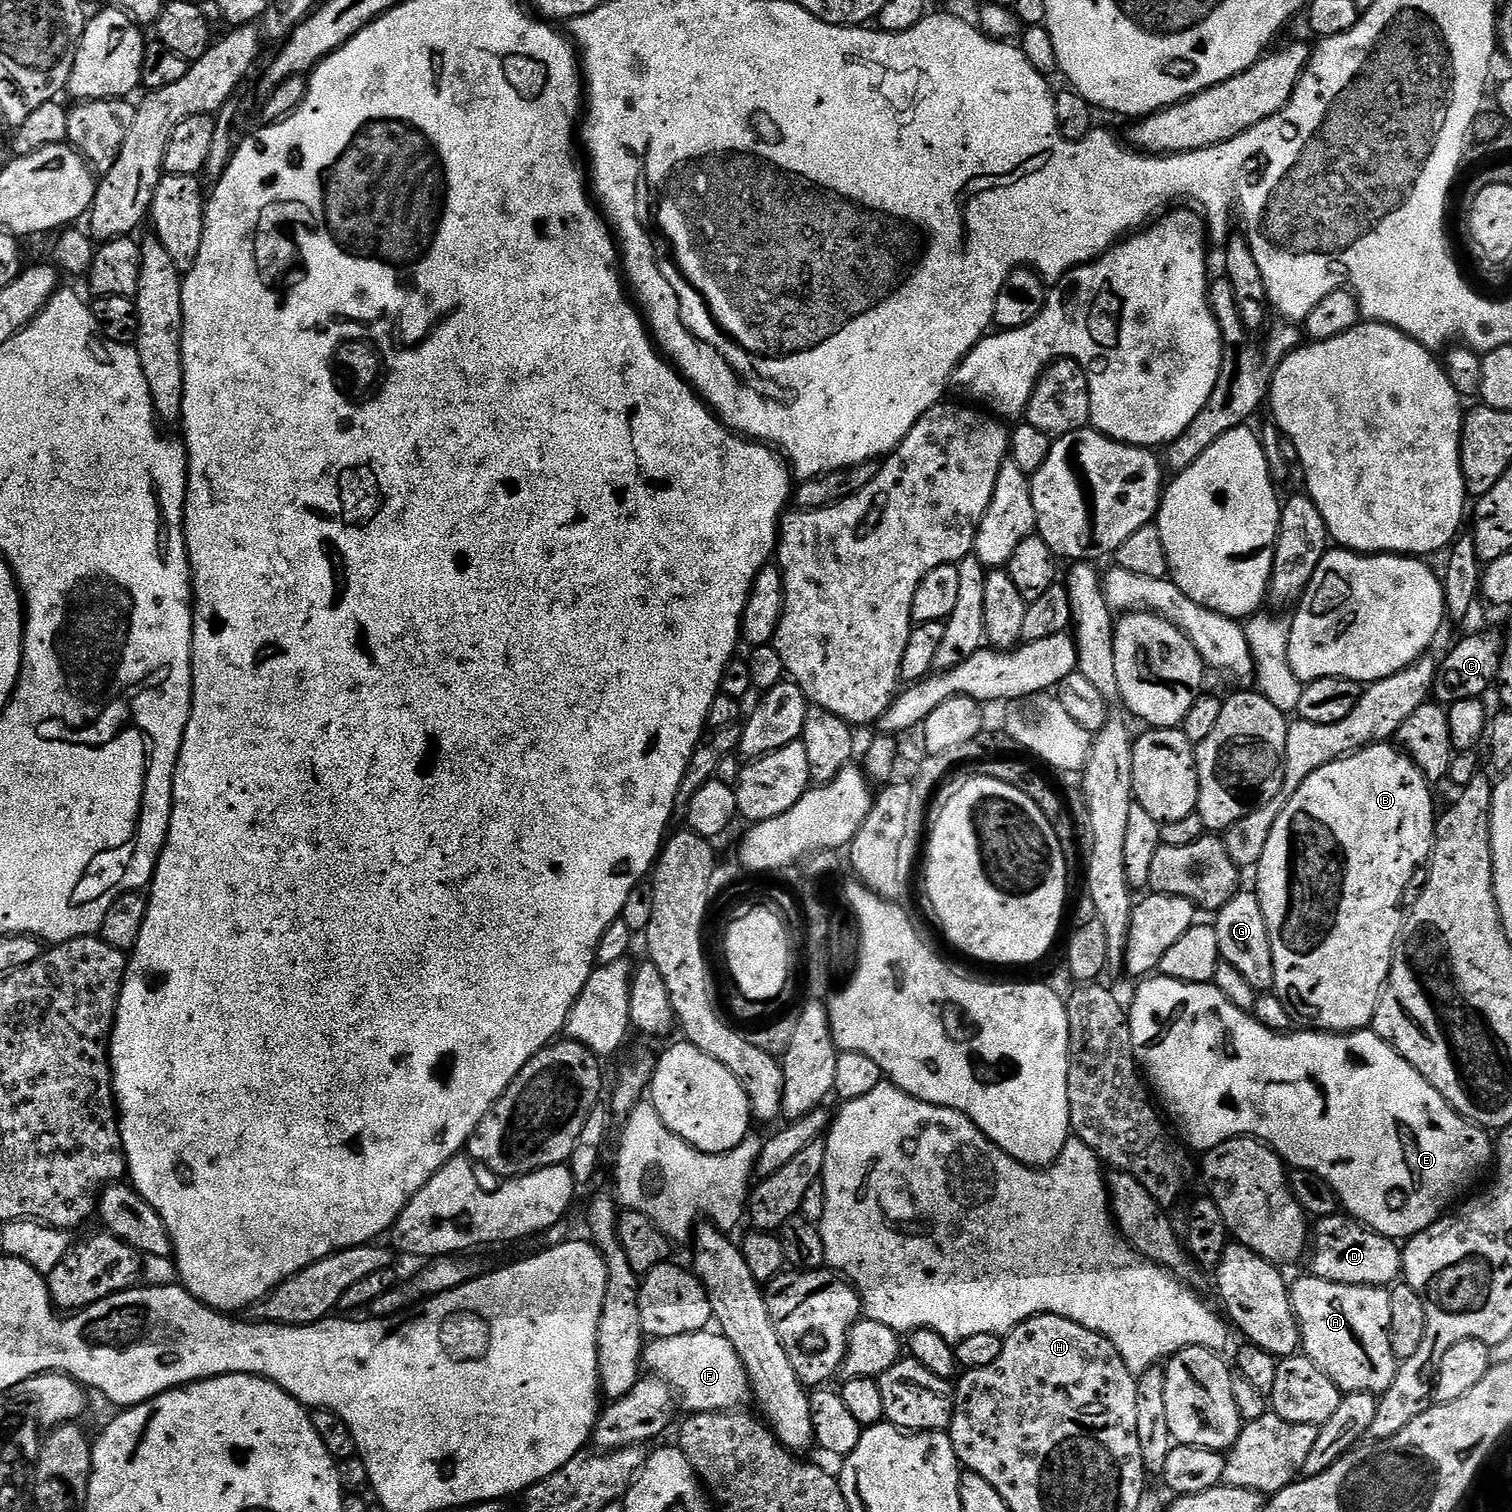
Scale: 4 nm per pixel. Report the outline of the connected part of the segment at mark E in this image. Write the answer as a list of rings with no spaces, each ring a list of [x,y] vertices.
[[[1156,974],[1145,979],[1141,984],[1144,985],[1137,990],[1128,1013],[1136,1063],[1146,1073],[1147,1083],[1159,1107],[1163,1109],[1166,1116],[1168,1111],[1167,1119],[1169,1121],[1172,1119],[1176,1123],[1175,1131],[1177,1133],[1180,1131],[1184,1135],[1183,1143],[1189,1149],[1197,1148],[1197,1153],[1203,1154],[1222,1142],[1235,1140],[1238,1136],[1261,1141],[1273,1152],[1277,1152],[1285,1165],[1293,1169],[1305,1168],[1326,1178],[1326,1182],[1330,1182],[1347,1215],[1359,1220],[1361,1224],[1367,1224],[1378,1234],[1392,1237],[1397,1242],[1417,1236],[1419,1232],[1426,1230],[1434,1221],[1445,1215],[1453,1207],[1452,1199],[1459,1192],[1466,1191],[1475,1182],[1476,1175],[1487,1164],[1489,1167],[1493,1163],[1493,1137],[1488,1137],[1491,1135],[1479,1124],[1473,1124],[1471,1120],[1466,1120],[1457,1114],[1446,1102],[1446,1098],[1442,1098],[1442,1094],[1438,1094],[1438,1090],[1434,1090],[1434,1086],[1430,1086],[1430,1082],[1426,1082],[1426,1078],[1422,1078],[1422,1074],[1418,1074],[1418,1070],[1414,1070],[1414,1066],[1410,1066],[1410,1062],[1406,1062],[1406,1058],[1396,1053],[1377,1032],[1371,1030],[1357,1030],[1343,1034],[1319,1030],[1275,1032],[1264,1024],[1258,1023],[1251,1012],[1243,1012],[1238,1006],[1234,1006],[1226,998],[1226,994],[1222,994],[1222,990],[1216,988],[1215,983],[1183,984],[1174,978]]]

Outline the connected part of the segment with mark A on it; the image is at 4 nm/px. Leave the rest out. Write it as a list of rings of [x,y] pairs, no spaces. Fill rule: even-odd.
[[[1305,1274],[1301,1280],[1290,1284],[1294,1314],[1300,1323],[1300,1342],[1303,1355],[1321,1368],[1340,1387],[1341,1393],[1371,1392],[1383,1394],[1394,1382],[1398,1361],[1390,1350],[1390,1291],[1388,1288],[1350,1286],[1338,1282],[1326,1282],[1322,1278]]]

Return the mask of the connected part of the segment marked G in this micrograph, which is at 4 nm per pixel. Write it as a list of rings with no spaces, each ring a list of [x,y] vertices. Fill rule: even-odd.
[[[1241,890],[1234,899],[1226,902],[1220,911],[1215,913],[1214,927],[1218,934],[1218,946],[1223,963],[1234,966],[1250,986],[1254,986],[1257,993],[1264,994],[1272,988],[1274,982],[1274,958],[1268,937],[1266,918],[1262,914],[1260,900],[1255,891]]]

